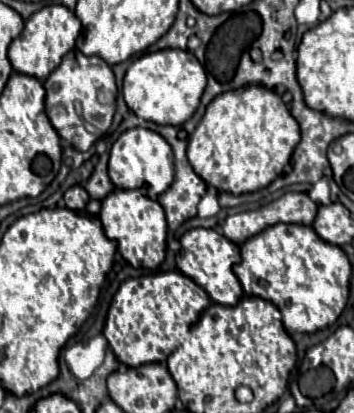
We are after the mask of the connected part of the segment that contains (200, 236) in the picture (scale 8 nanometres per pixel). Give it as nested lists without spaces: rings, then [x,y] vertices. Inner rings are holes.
[[[194,228],[188,230],[182,238],[180,238],[180,252],[176,256],[176,264],[178,270],[192,278],[198,286],[202,286],[208,296],[222,306],[236,306],[238,300],[244,296],[240,280],[234,274],[234,264],[240,262],[240,248],[234,242],[228,242],[222,234],[218,234],[216,230],[208,230],[208,228]]]

